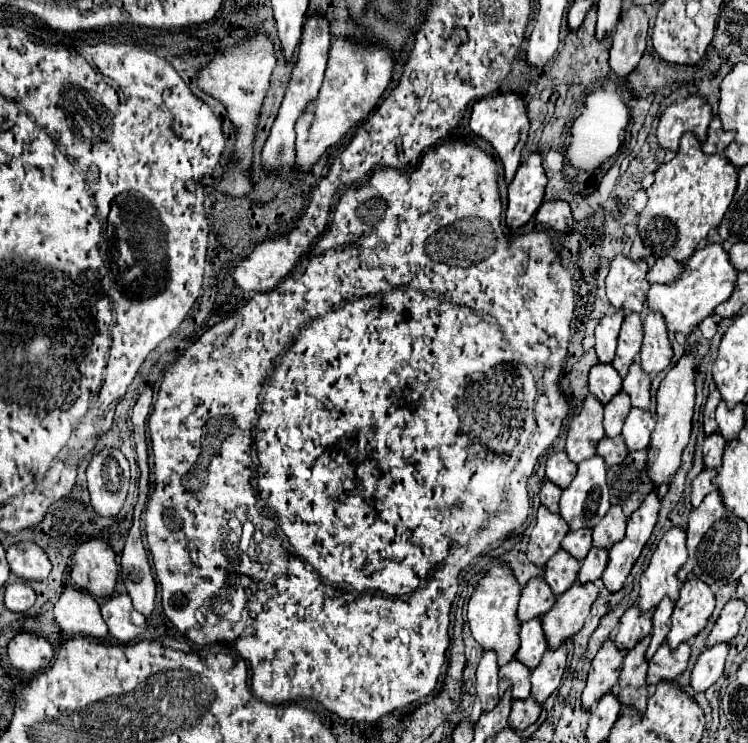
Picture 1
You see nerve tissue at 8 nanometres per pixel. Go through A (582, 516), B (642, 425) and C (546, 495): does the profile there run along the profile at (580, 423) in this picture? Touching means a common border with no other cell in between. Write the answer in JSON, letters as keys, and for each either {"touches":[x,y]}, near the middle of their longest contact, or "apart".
{"A":{"touches":[586,458]},"B":"apart","C":"apart"}

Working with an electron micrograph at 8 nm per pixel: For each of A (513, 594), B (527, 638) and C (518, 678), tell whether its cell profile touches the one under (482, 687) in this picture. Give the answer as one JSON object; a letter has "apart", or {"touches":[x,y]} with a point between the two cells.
{"A":{"touches":[495,654]},"B":"apart","C":{"touches":[498,674]}}

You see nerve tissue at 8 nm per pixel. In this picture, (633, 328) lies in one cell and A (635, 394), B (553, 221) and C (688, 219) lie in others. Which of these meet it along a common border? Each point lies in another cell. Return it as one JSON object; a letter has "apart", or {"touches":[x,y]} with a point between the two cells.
{"A":{"touches":[629,367]},"B":"apart","C":"apart"}

